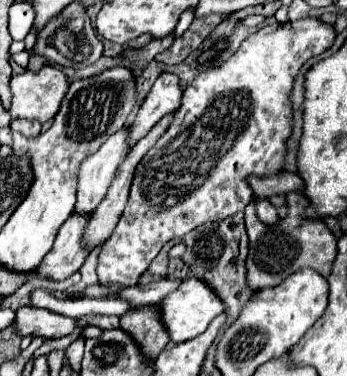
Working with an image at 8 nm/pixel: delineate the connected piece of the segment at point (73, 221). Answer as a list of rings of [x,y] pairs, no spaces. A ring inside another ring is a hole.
[[[69,216],[69,220],[59,228],[51,252],[37,268],[39,278],[65,280],[81,268],[81,264],[89,256],[89,252],[83,252],[83,248],[79,248],[79,236],[83,236],[85,226],[87,216]]]

